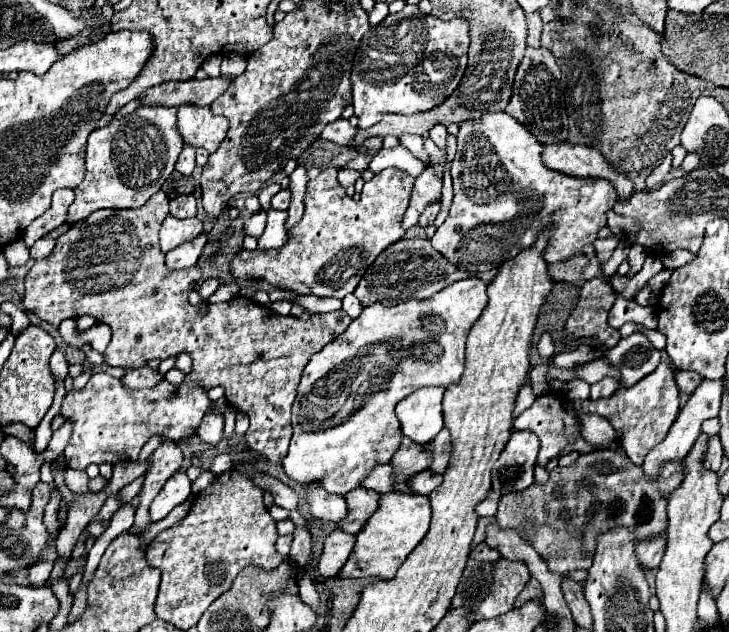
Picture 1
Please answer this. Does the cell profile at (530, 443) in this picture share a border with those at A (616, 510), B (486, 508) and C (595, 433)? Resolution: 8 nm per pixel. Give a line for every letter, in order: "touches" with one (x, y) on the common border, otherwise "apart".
A: touches (518, 491)
B: touches (497, 491)
C: apart

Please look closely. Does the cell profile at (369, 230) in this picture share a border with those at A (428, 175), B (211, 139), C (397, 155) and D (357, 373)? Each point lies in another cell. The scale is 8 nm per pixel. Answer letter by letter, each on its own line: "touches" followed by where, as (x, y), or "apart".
A: touches (408, 205)
B: apart
C: touches (398, 169)
D: apart

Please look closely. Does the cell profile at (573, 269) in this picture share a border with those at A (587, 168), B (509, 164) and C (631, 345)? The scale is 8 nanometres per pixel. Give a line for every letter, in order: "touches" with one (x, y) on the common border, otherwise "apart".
A: apart
B: touches (566, 259)
C: apart

